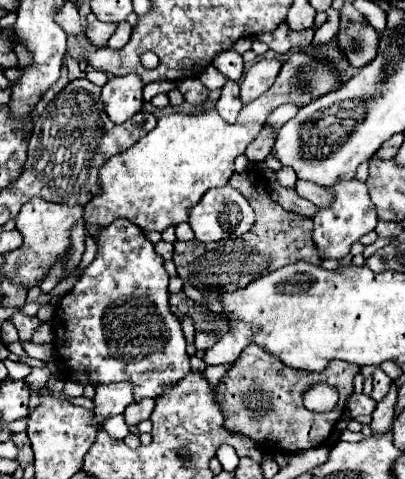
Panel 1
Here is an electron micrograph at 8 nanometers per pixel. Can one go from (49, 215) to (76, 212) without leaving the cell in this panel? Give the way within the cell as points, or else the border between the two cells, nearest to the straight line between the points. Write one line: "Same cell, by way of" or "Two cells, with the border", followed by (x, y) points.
Same cell, by way of (63, 213)

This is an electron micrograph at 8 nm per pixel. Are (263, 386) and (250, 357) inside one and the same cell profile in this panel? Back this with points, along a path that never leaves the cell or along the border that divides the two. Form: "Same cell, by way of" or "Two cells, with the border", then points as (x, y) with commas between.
Same cell, by way of (252, 370)

